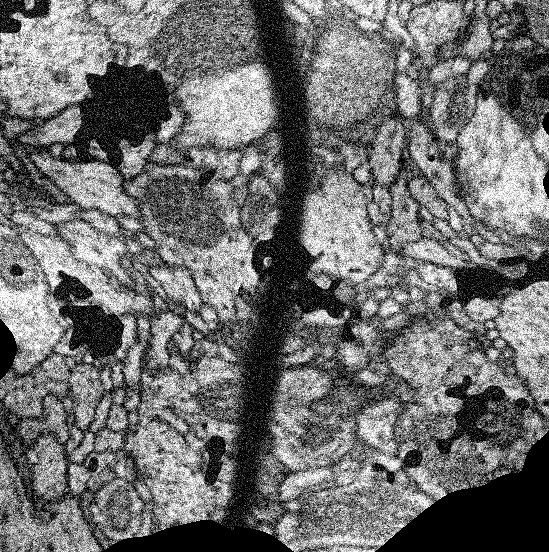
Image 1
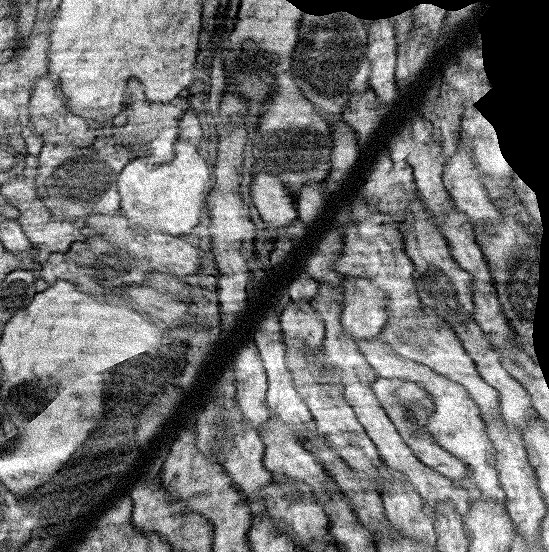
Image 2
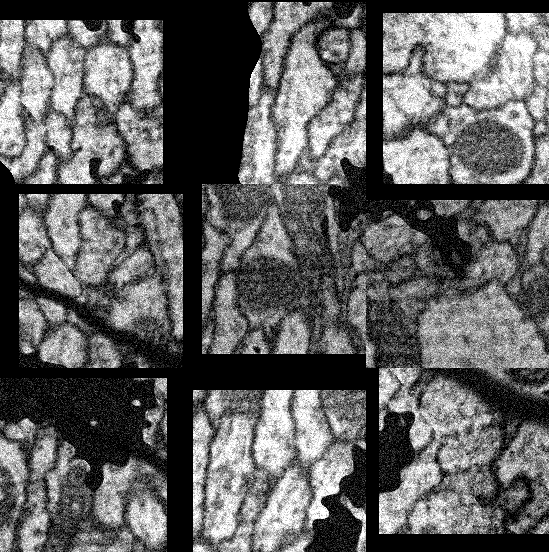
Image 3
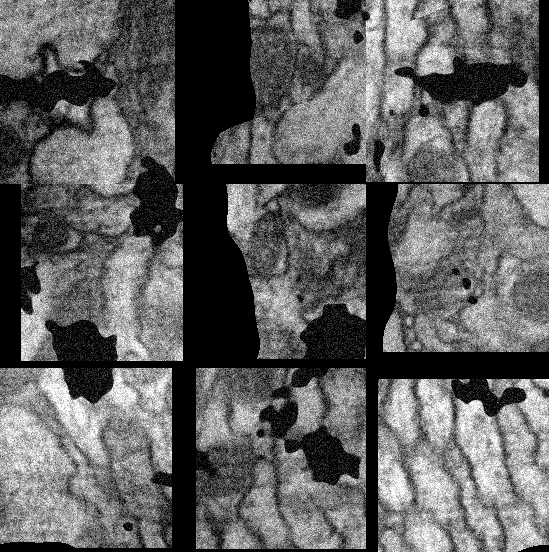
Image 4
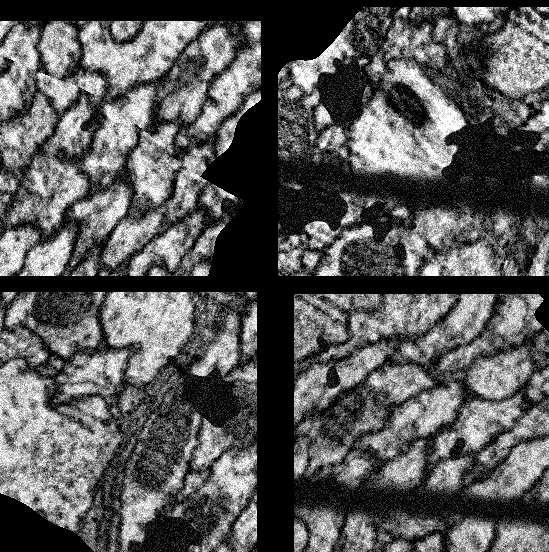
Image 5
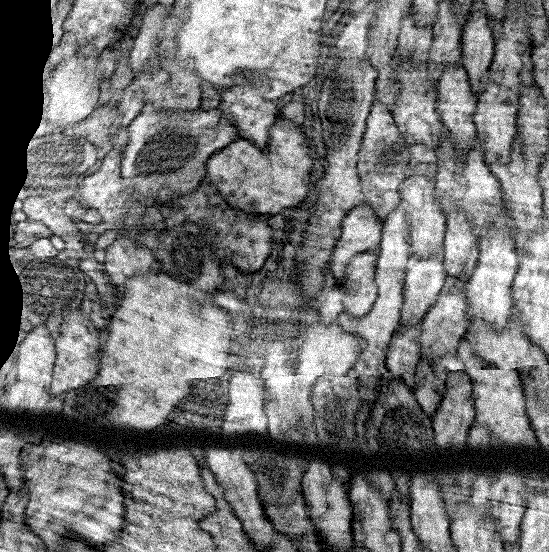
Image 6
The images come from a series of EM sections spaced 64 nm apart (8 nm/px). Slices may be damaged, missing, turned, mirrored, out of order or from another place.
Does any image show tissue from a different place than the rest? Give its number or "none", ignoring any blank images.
1

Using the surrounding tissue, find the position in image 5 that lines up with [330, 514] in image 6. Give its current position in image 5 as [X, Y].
[436, 403]

